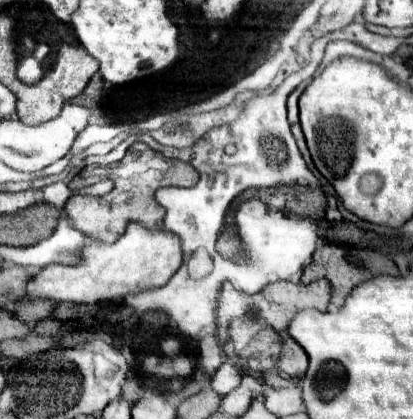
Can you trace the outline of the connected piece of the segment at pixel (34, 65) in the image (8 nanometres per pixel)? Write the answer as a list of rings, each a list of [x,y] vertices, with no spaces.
[[[24,56],[24,58],[20,58],[16,75],[19,80],[26,84],[35,84],[42,79],[44,72],[42,72],[42,66],[36,58]]]

